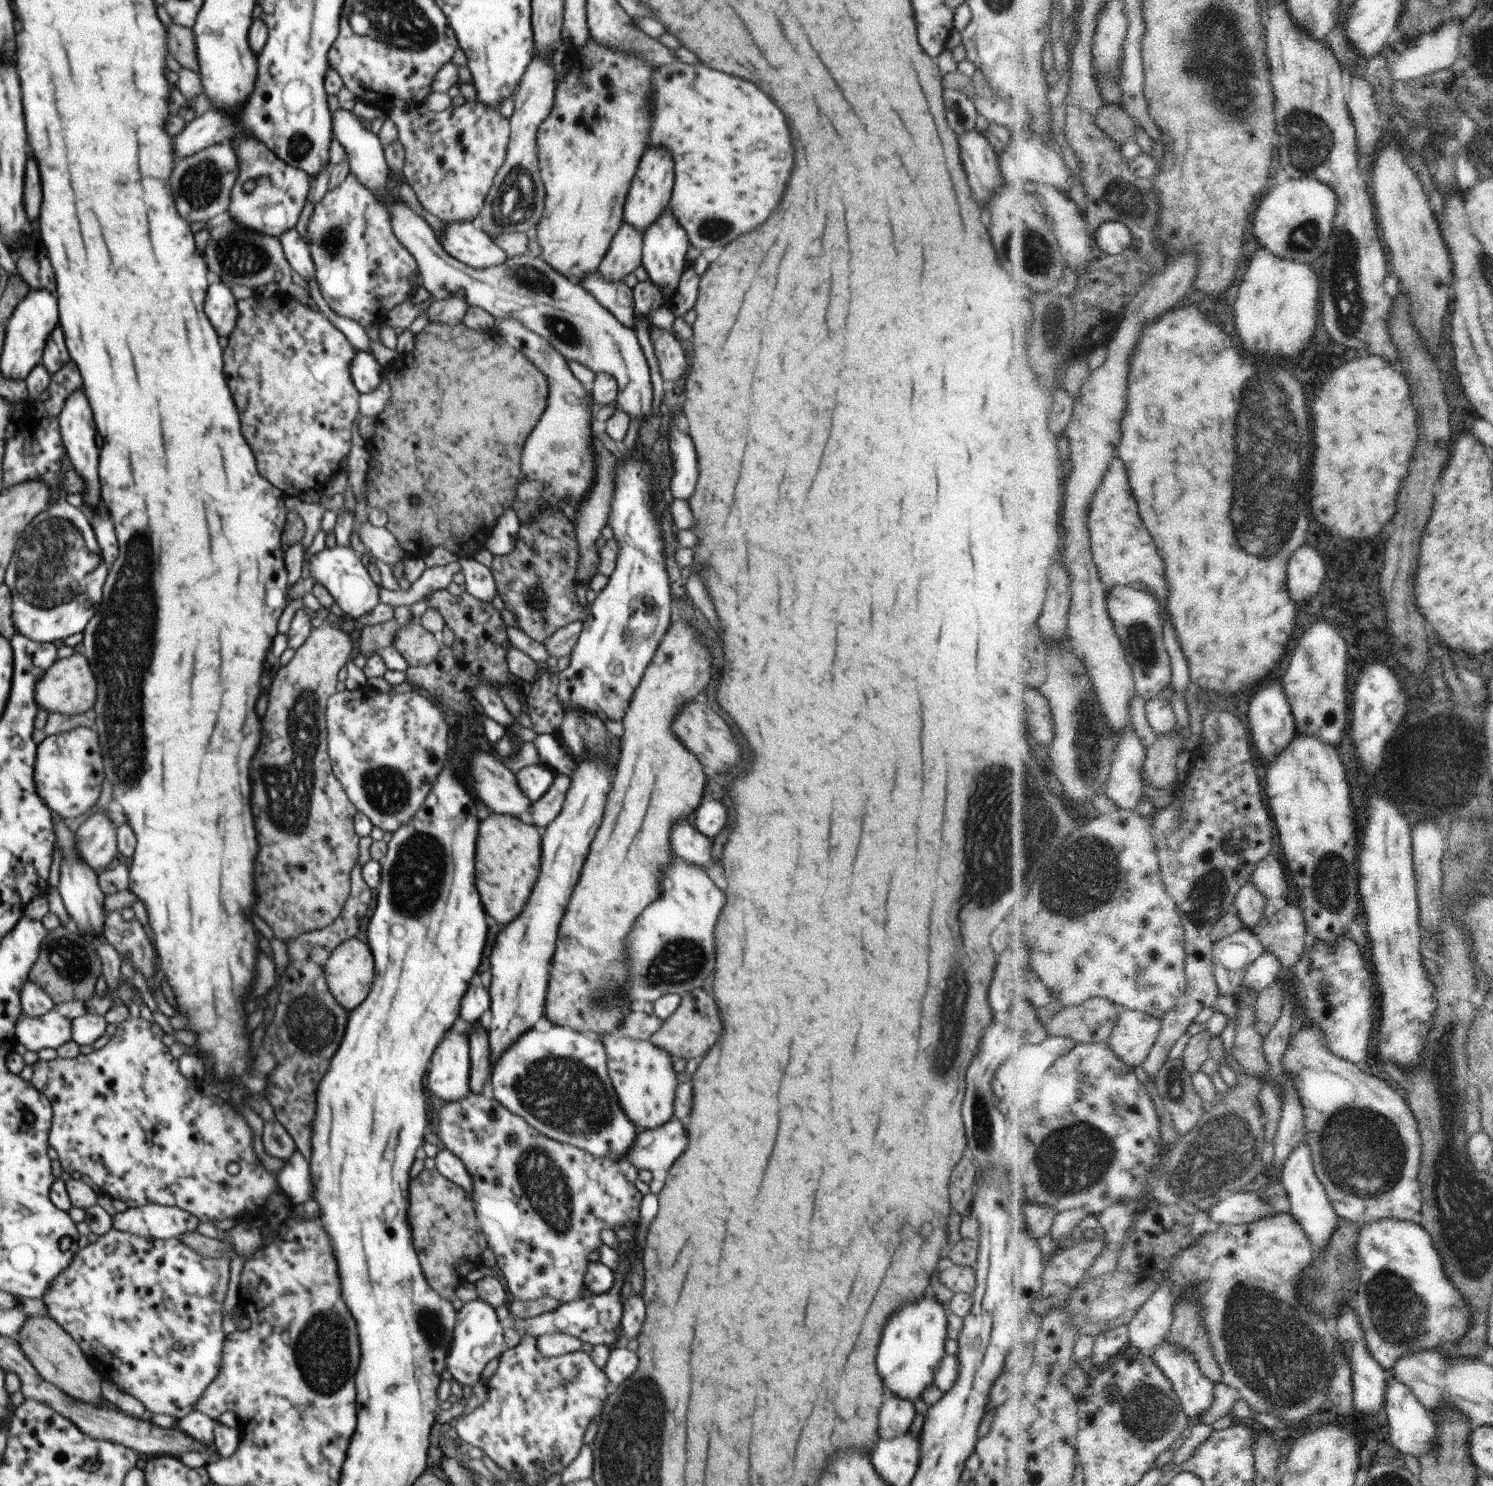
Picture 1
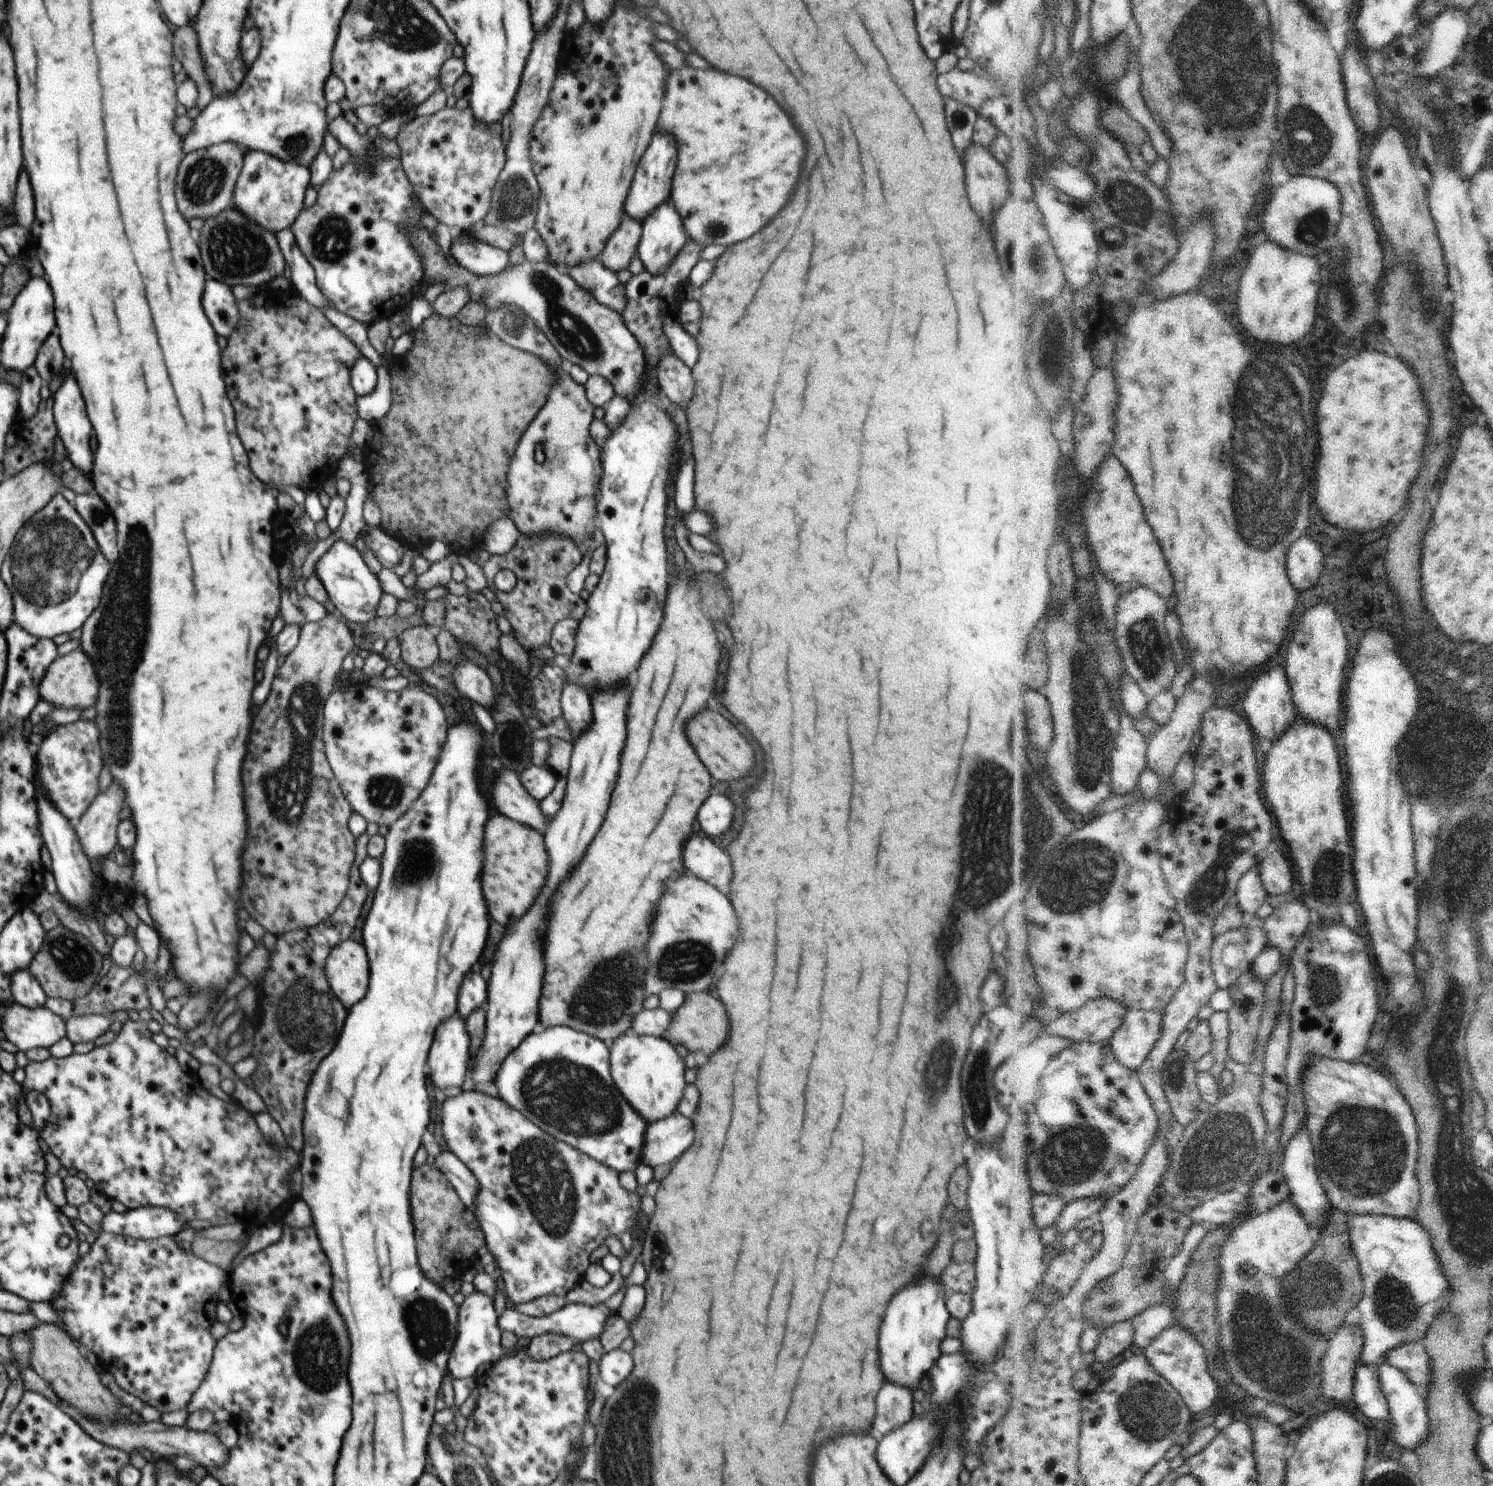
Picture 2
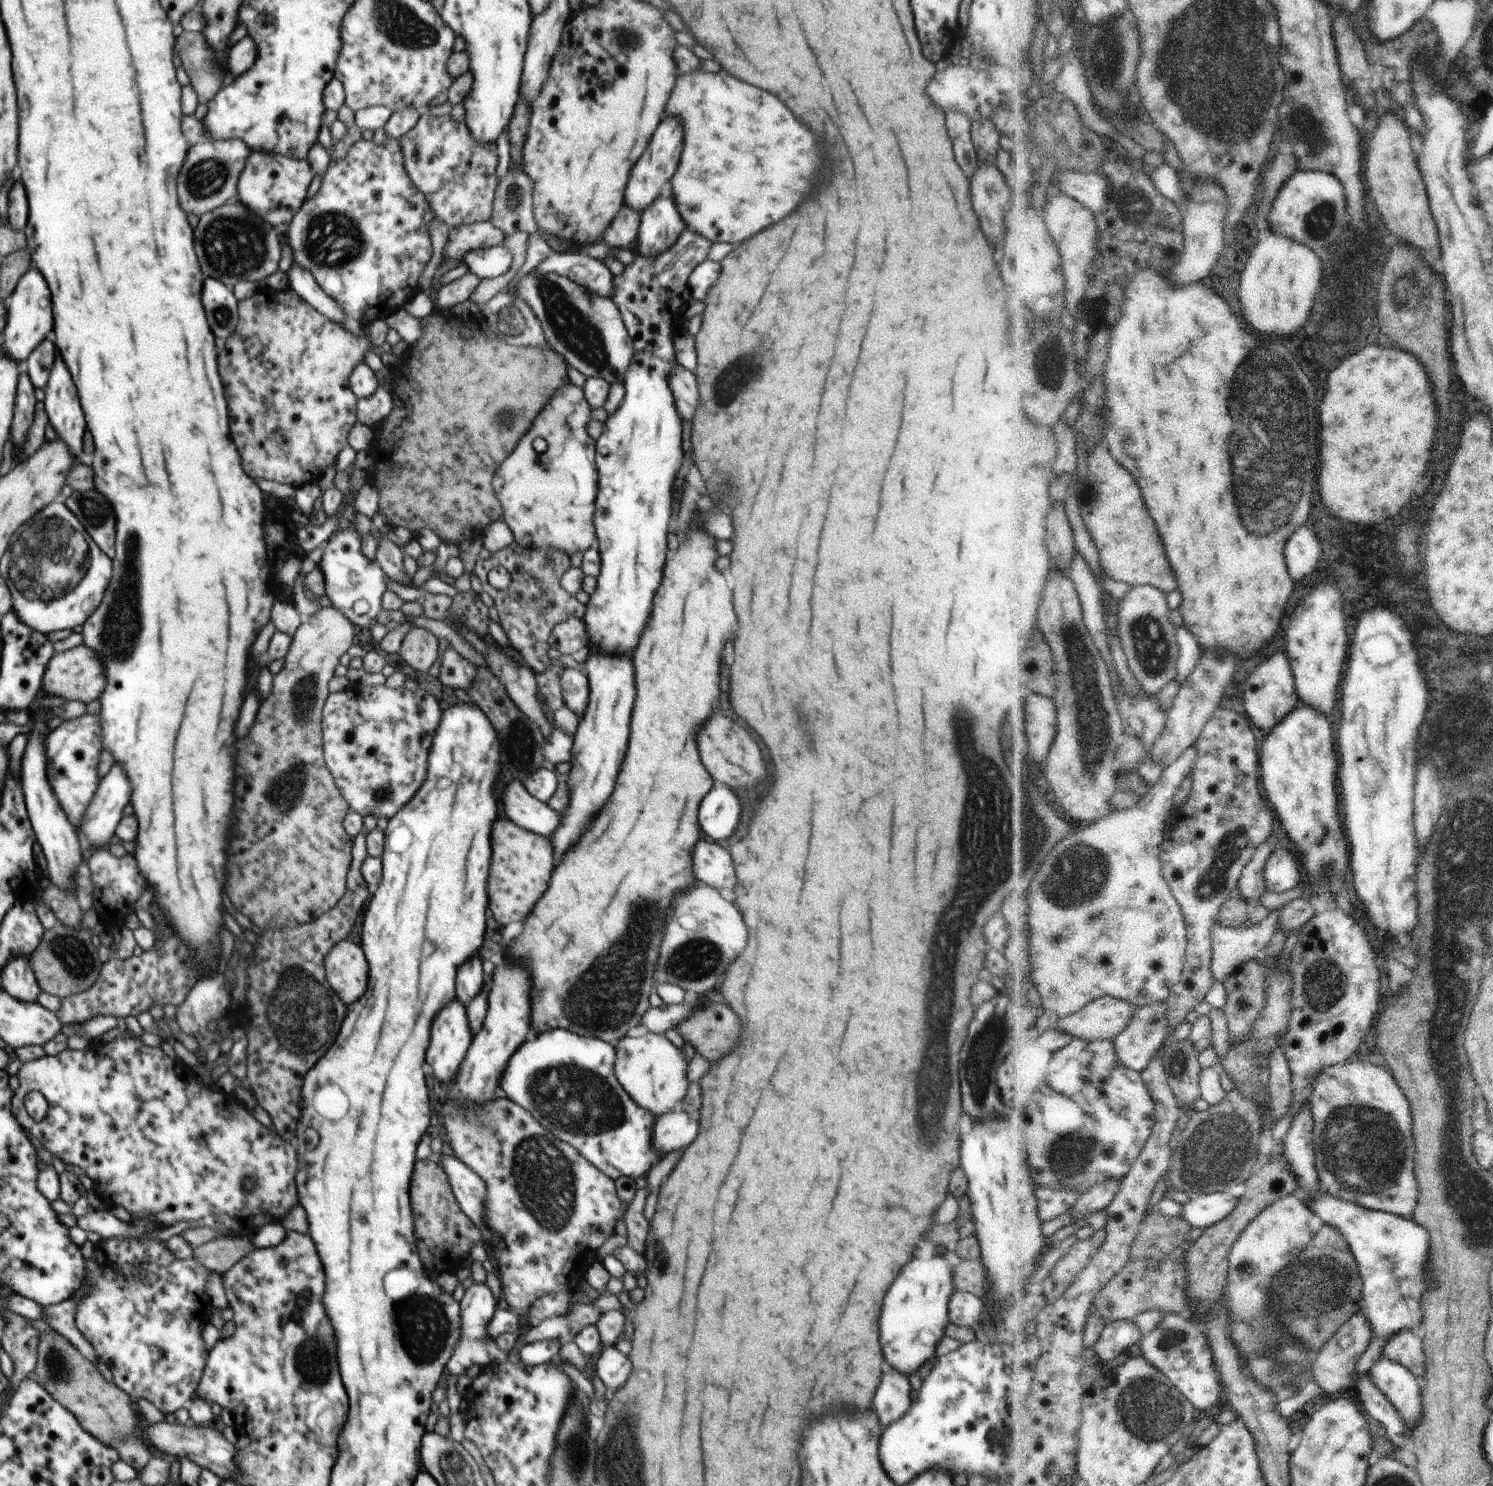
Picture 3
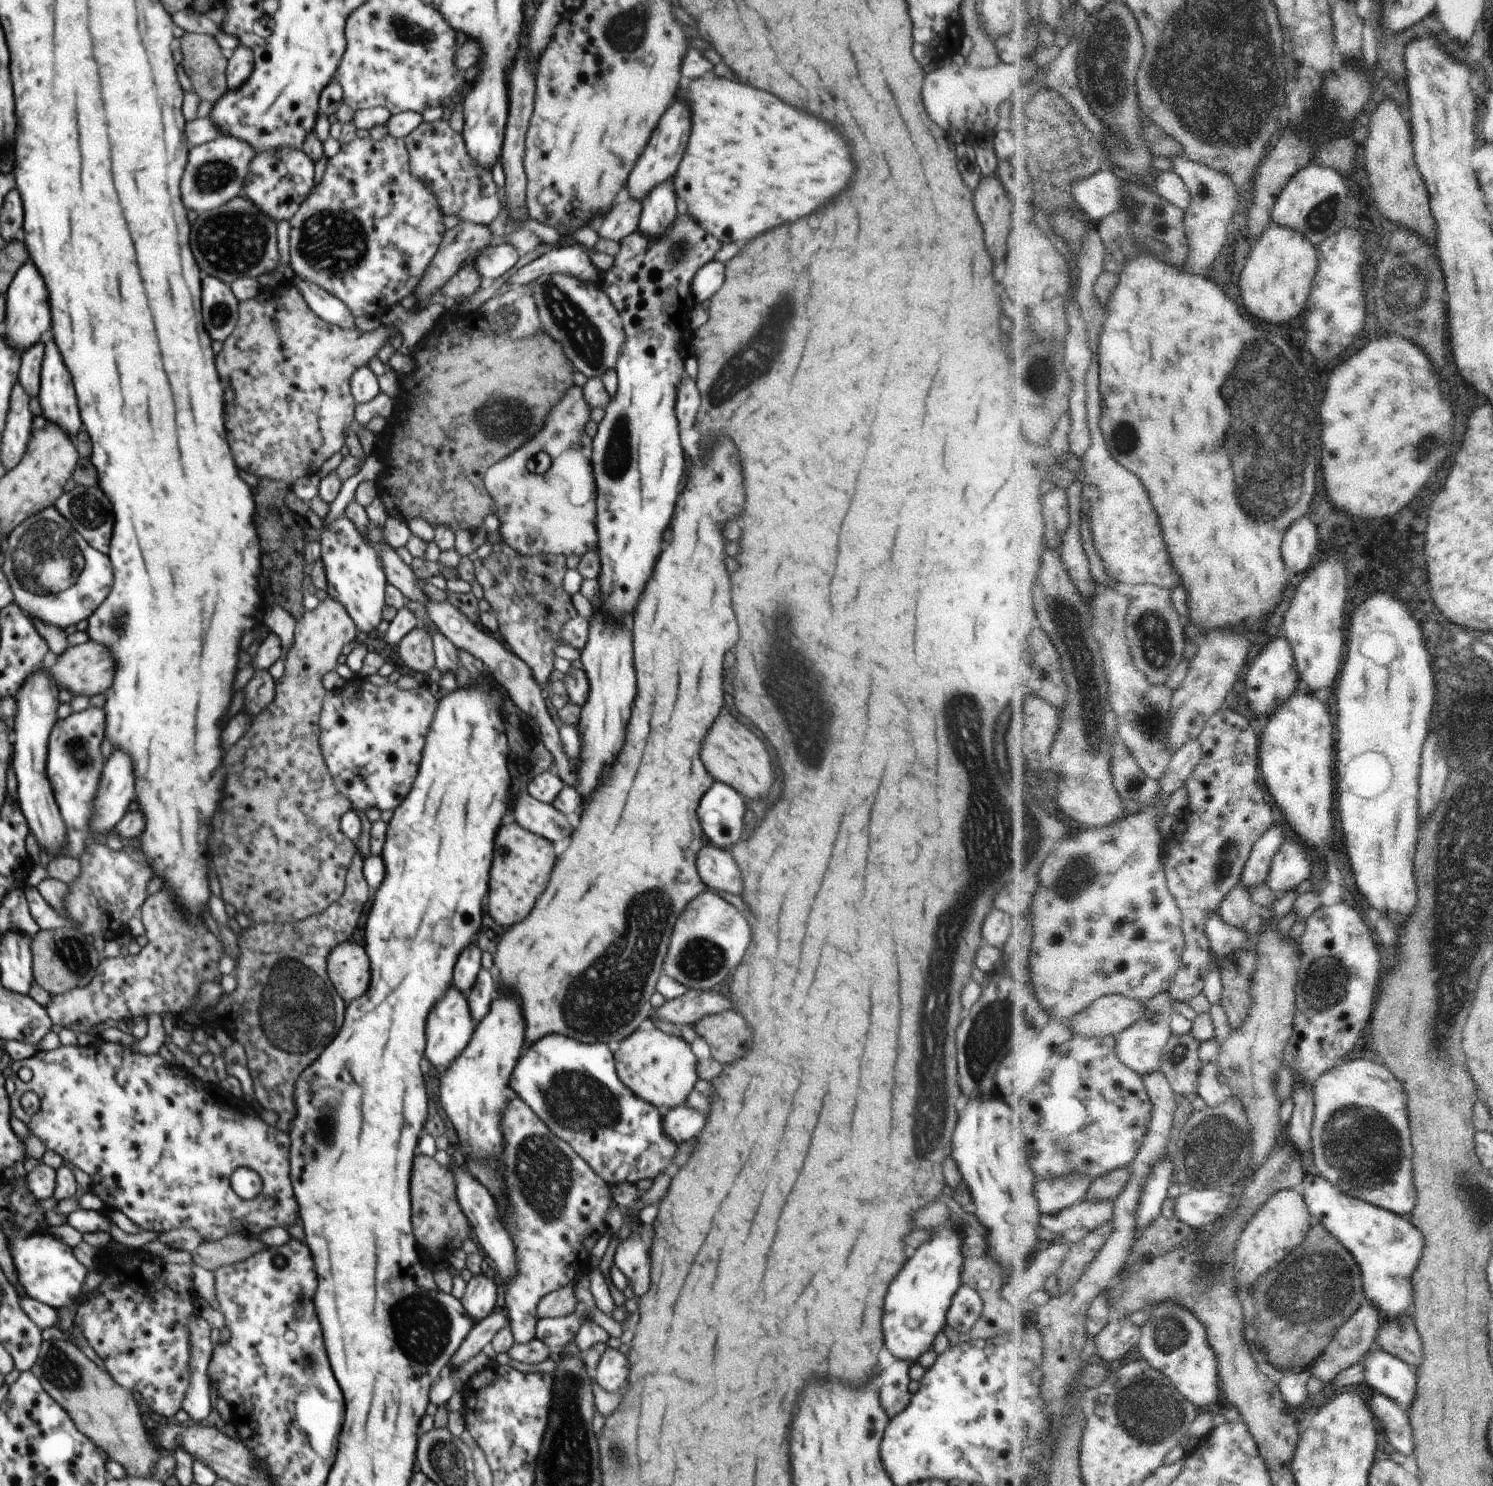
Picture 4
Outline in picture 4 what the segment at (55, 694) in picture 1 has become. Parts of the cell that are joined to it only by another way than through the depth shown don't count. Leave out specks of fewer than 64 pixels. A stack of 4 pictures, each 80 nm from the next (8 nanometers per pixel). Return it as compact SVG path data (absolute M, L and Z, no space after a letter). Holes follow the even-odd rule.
M88 640L77 646L69 646L66 652L62 652L48 669L48 676L52 678L54 684L58 684L60 688L66 688L73 696L82 694L91 699L110 688L114 680L114 670L116 670L116 662L114 662L112 652L104 644Z

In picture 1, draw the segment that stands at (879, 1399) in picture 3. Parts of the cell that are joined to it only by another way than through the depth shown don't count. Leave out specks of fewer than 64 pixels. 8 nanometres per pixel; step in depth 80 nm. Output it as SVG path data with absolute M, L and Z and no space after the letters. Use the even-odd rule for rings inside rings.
M884 1390L884 1404L878 1416L880 1418L880 1428L878 1428L880 1438L890 1440L890 1438L906 1434L915 1416L916 1410L912 1402L898 1400L896 1396L888 1394L888 1390Z

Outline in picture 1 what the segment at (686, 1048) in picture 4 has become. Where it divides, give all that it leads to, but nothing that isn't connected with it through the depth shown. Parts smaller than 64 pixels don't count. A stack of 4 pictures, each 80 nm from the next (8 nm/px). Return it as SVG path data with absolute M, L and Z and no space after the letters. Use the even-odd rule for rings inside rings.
M620 1030L598 1038L606 1050L608 1075L615 1094L628 1118L638 1126L638 1130L659 1128L669 1122L674 1114L676 1088L680 1084L672 1056L650 1040L634 1040L621 1034Z

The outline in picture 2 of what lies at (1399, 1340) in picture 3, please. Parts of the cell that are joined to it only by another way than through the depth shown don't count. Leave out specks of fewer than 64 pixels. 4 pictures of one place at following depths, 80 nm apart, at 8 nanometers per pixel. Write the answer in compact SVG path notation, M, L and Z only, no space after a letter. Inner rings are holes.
M1422 1342L1398 1347L1391 1352L1389 1362L1403 1370L1418 1386L1424 1386L1428 1390L1432 1388L1432 1374L1434 1374L1432 1356L1428 1354Z

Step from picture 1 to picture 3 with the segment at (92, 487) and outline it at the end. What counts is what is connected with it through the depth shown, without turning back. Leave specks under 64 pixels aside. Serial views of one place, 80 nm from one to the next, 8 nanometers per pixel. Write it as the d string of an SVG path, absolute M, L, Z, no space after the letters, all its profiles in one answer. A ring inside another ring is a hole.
M56 350L56 360L52 364L52 370L48 372L48 382L43 389L45 399L44 412L48 416L59 438L68 444L70 452L74 457L82 454L82 442L86 434L86 420L80 408L80 400L76 394L76 386L72 382L72 376L58 356Z

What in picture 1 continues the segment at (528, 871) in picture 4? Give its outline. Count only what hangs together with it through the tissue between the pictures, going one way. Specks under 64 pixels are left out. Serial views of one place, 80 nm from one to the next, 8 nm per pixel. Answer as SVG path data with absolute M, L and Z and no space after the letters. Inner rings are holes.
M490 814L480 822L476 846L476 888L486 912L498 922L512 922L524 908L538 880L542 864L542 840L529 821L502 814Z

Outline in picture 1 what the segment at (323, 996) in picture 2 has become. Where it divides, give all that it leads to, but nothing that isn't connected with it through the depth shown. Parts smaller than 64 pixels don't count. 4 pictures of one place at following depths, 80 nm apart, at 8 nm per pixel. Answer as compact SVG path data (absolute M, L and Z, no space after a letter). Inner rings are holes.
M370 836L359 838L359 858L350 874L350 894L334 923L324 926L321 930L300 934L298 938L292 938L285 943L291 962L286 968L288 972L282 976L282 994L278 1006L274 1008L274 1020L264 1036L266 1050L274 1054L278 1060L278 1068L274 1070L274 1074L268 1076L270 1080L268 1100L274 1106L276 1118L288 1130L298 1150L306 1158L310 1158L312 1154L310 1136L312 1136L312 1120L316 1110L316 1088L324 1078L324 1072L328 1072L328 1064L340 1046L340 1036L344 1036L344 1026L348 1020L346 1010L339 1005L328 989L324 968L334 948L356 936L360 924L368 914L372 902L372 890L363 880L361 871L362 866L371 860L372 842ZM338 1010L340 1010L340 1020L336 1020Z

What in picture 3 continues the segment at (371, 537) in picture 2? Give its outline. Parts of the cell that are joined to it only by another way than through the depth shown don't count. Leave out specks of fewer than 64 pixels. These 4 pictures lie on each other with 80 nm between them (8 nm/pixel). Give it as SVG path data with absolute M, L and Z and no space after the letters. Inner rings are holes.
M386 535L379 539L375 560L390 580L406 585L412 583L412 578L406 576L402 549L398 548L392 540L388 540Z

